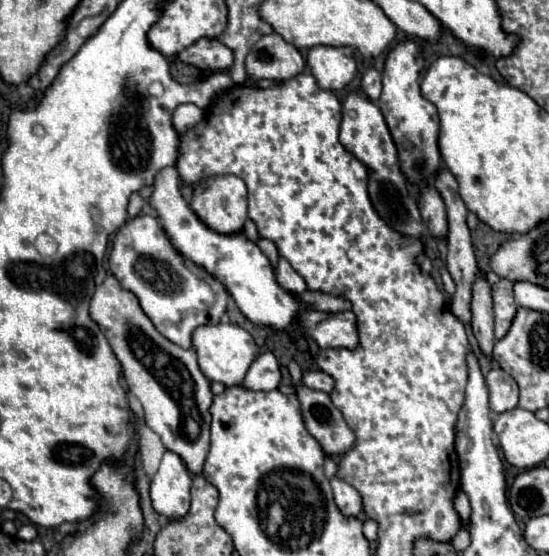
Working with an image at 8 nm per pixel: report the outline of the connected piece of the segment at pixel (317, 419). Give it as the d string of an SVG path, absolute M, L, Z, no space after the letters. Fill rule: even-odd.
M289 362L289 372L297 384L297 396L301 402L303 418L311 436L321 444L329 456L343 456L357 442L353 430L347 426L341 410L331 402L329 394L309 390L301 384L301 368L297 362Z

